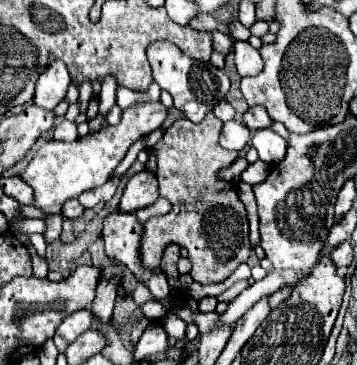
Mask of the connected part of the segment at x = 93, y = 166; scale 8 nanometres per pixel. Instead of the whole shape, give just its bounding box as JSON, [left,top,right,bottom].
[22,104,168,214]

